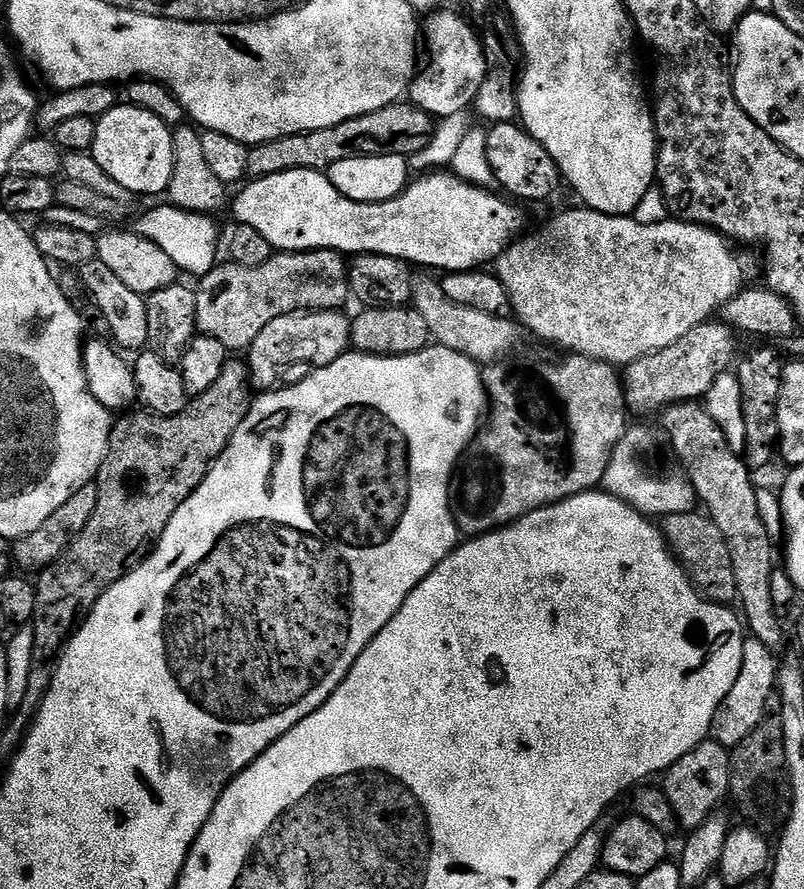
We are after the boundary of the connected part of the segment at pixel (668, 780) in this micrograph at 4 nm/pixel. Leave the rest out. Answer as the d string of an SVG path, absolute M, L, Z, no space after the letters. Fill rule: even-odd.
M709 738L702 741L690 754L678 758L662 776L662 787L674 814L680 820L681 829L691 830L705 824L712 813L721 807L720 804L729 795L732 787L732 758L729 749L722 747Z

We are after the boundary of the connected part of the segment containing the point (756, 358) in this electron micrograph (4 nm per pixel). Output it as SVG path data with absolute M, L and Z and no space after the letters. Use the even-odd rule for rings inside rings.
M775 347L756 348L744 361L735 365L738 386L742 386L742 414L746 418L746 463L749 469L764 468L774 460L774 445L780 431L776 421L776 403L780 397L781 361L776 361Z

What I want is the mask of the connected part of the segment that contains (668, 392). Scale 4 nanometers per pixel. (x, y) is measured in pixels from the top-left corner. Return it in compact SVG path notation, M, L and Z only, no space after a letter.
M713 318L694 326L694 330L678 338L678 342L666 346L666 350L638 358L638 362L627 365L622 372L625 405L633 413L648 416L651 412L663 413L675 404L699 401L707 396L710 386L714 386L714 378L733 367L736 339L737 333L730 325Z

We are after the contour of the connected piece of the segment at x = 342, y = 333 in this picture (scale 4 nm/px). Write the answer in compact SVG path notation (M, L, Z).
M340 310L330 312L295 312L282 314L254 338L246 350L248 383L257 393L271 392L277 387L280 375L295 364L308 364L312 360L313 369L330 366L338 357L349 351L352 338L352 320L344 317Z

